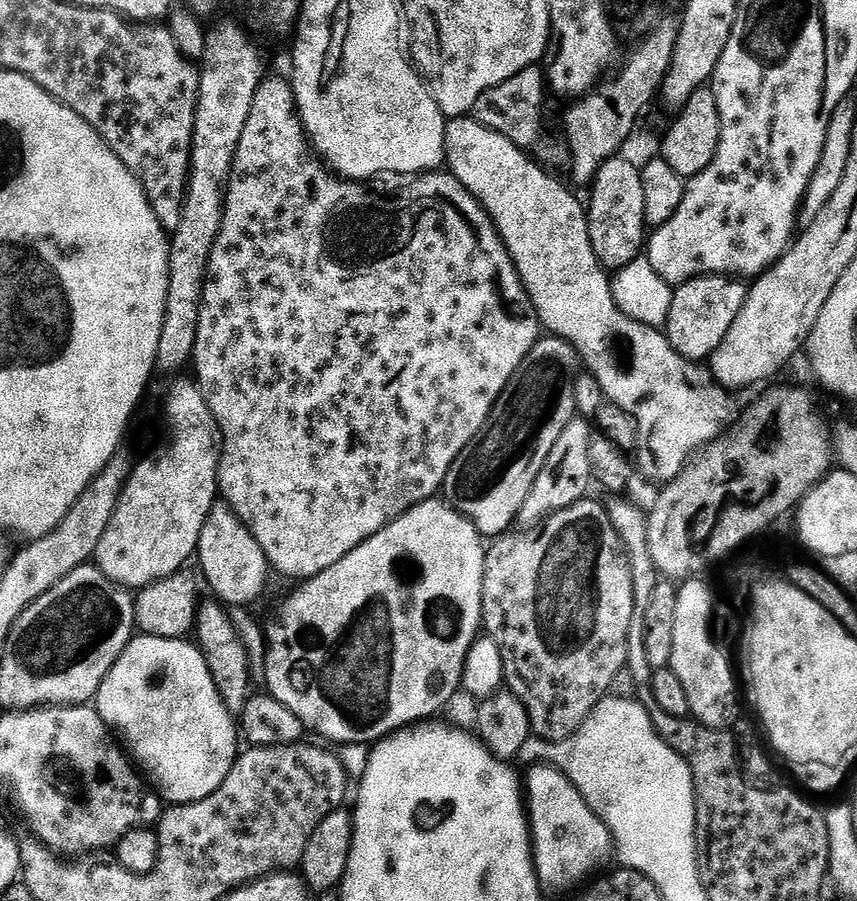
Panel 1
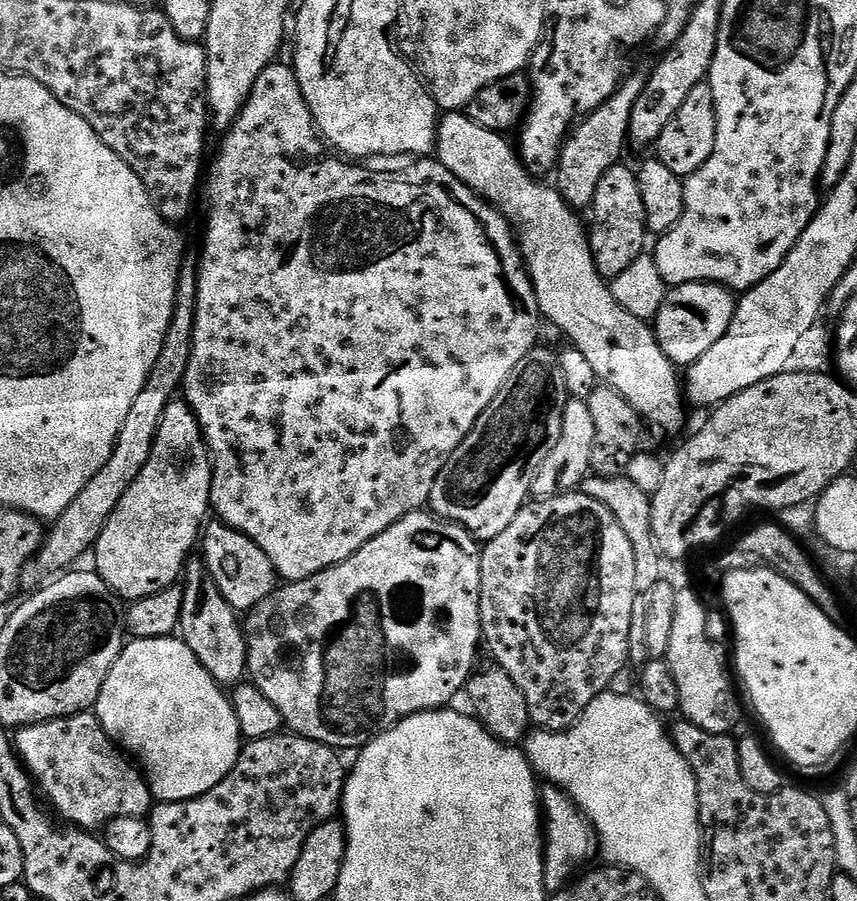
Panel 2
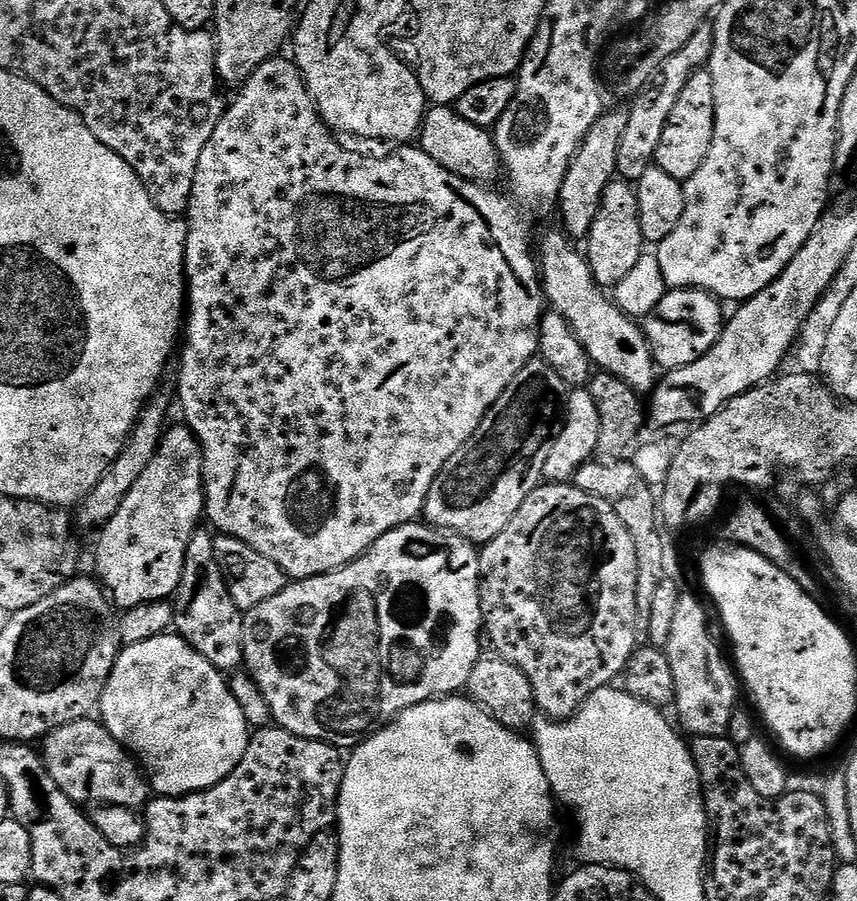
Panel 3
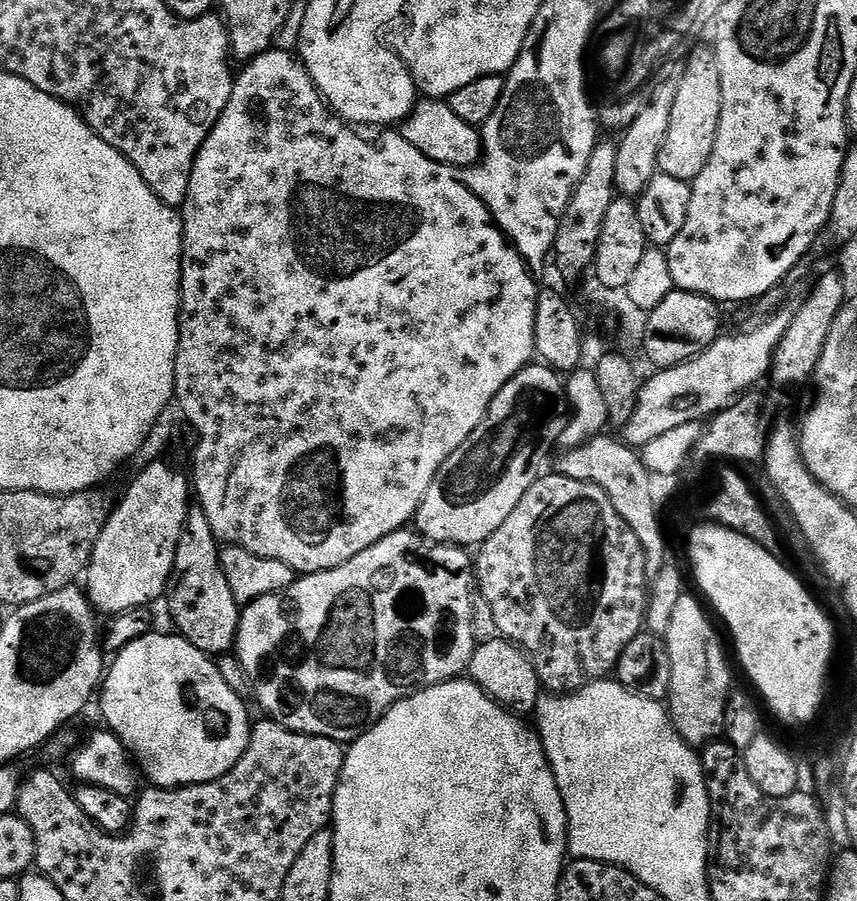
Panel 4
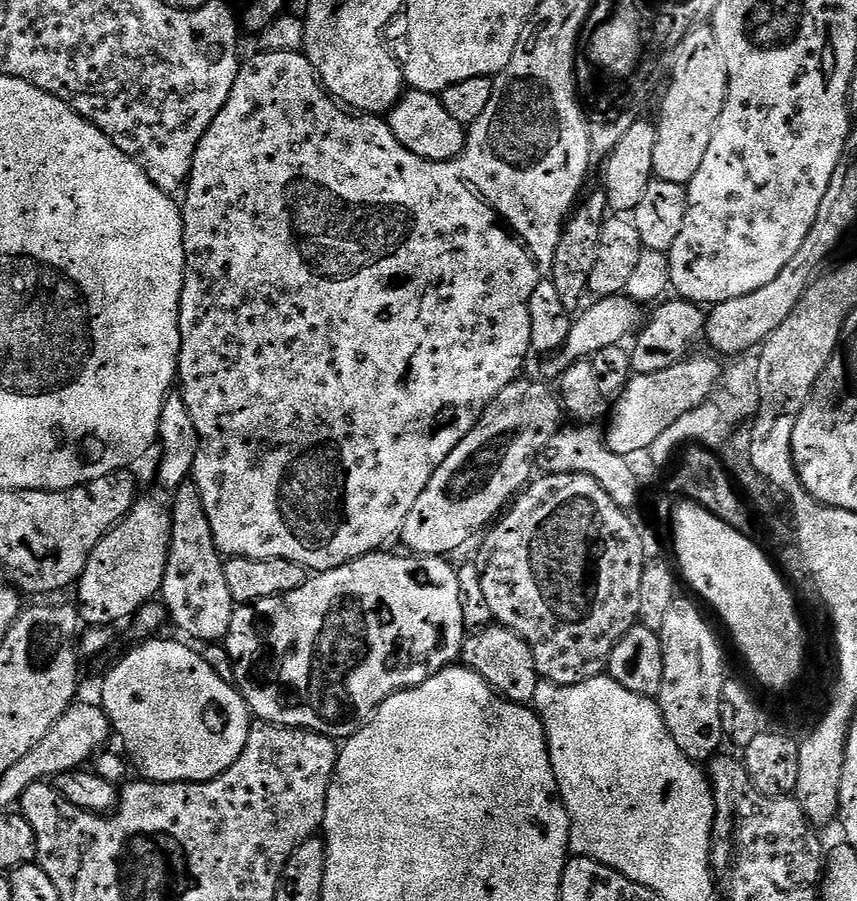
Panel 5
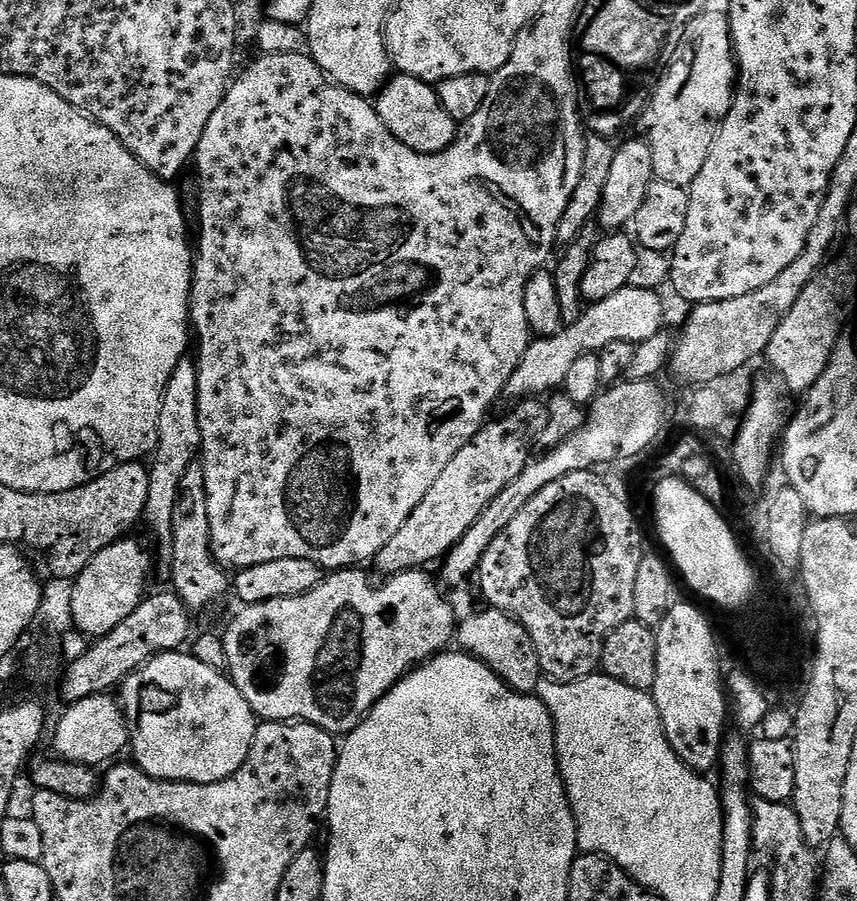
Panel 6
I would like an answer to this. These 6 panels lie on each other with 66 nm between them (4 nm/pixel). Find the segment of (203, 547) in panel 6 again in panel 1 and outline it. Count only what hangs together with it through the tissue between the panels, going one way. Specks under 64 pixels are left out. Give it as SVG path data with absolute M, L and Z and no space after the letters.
M215 598L205 599L196 610L194 643L206 658L206 666L214 678L214 686L229 712L239 714L246 706L252 688L252 676L248 673L248 652L236 633L236 624L228 617L229 609Z

